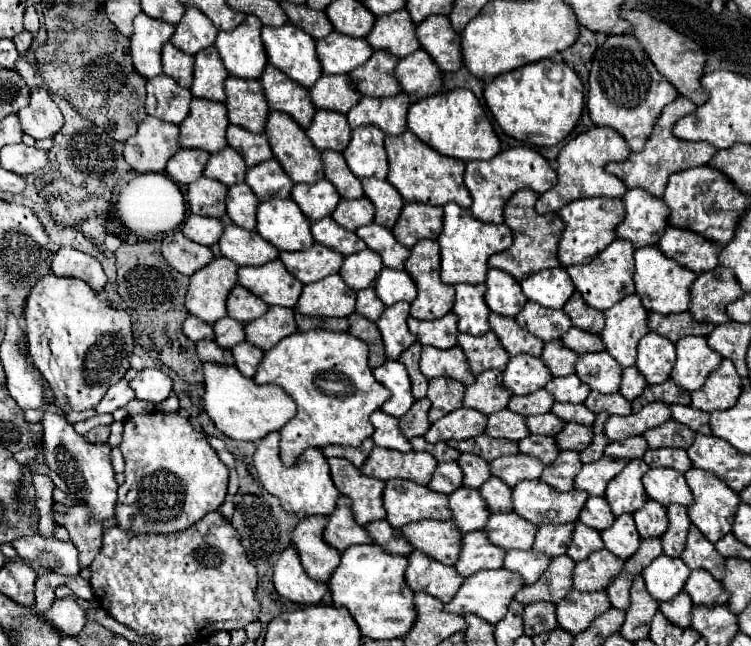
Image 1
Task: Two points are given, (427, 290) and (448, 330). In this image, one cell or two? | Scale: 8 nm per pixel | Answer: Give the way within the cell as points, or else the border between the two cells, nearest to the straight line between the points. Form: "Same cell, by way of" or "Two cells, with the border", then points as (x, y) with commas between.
Two cells, with the border (410, 315), (418, 320), (428, 321), (442, 318), (449, 311), (452, 311)

